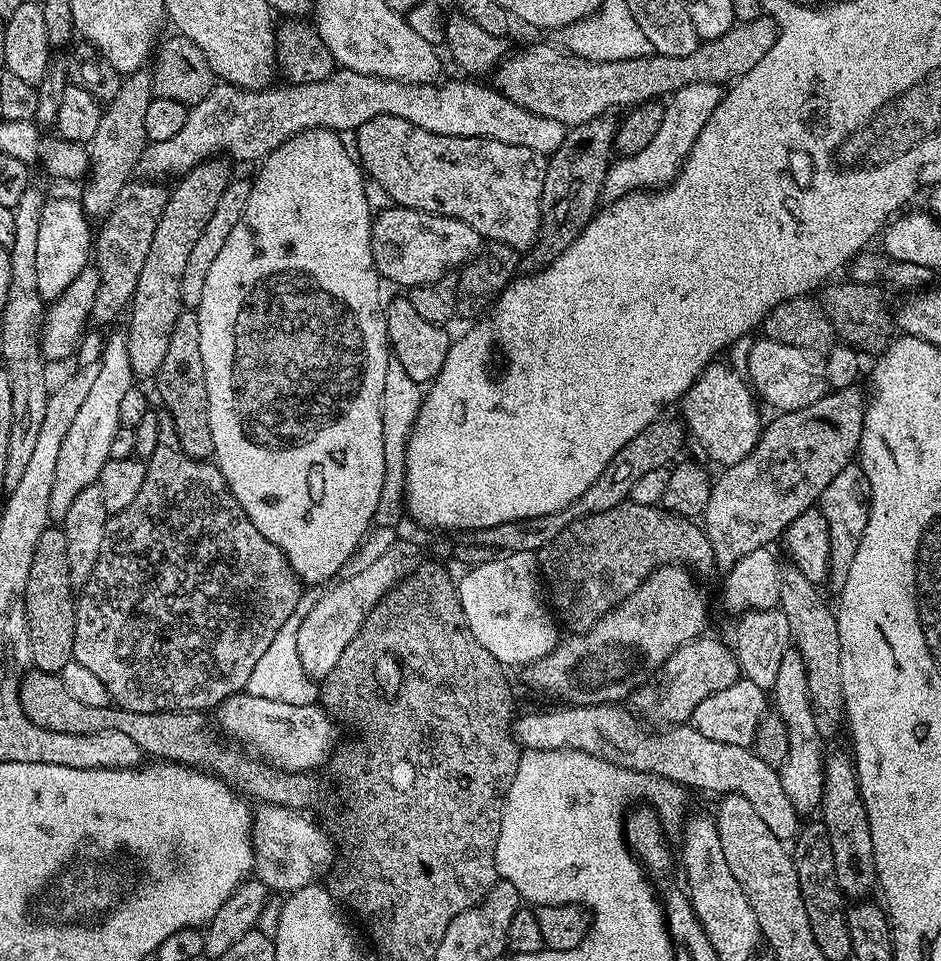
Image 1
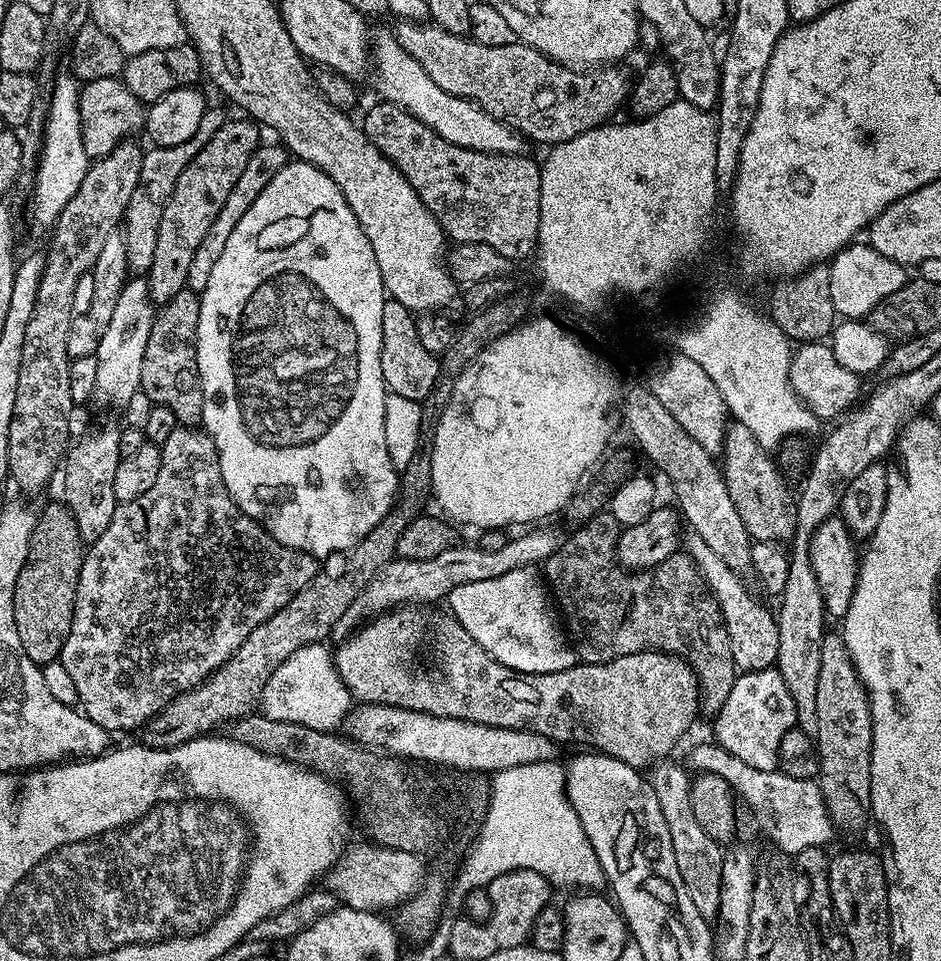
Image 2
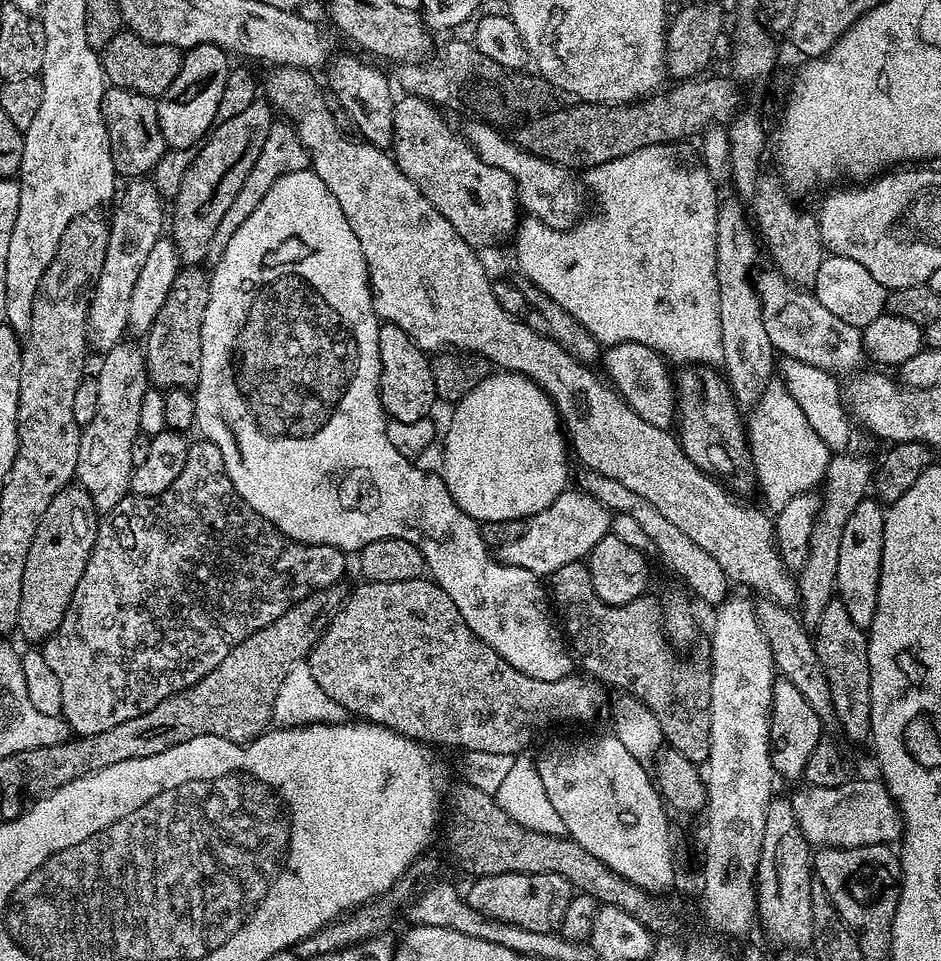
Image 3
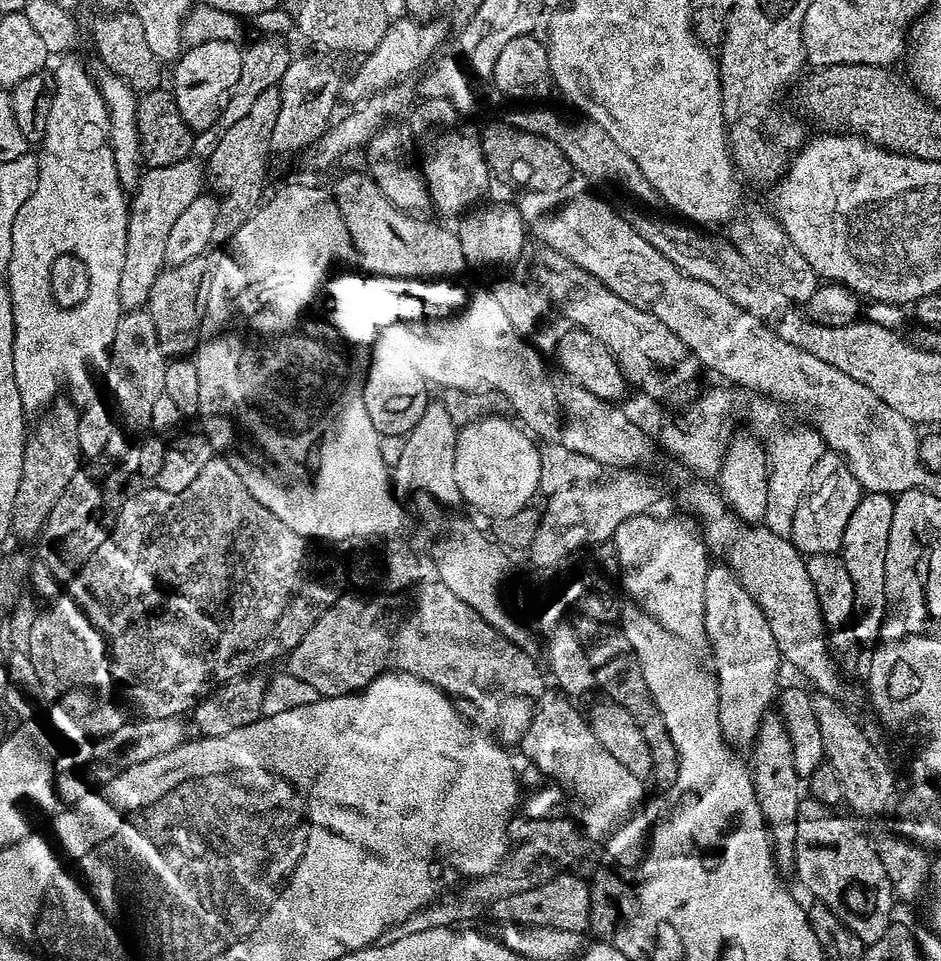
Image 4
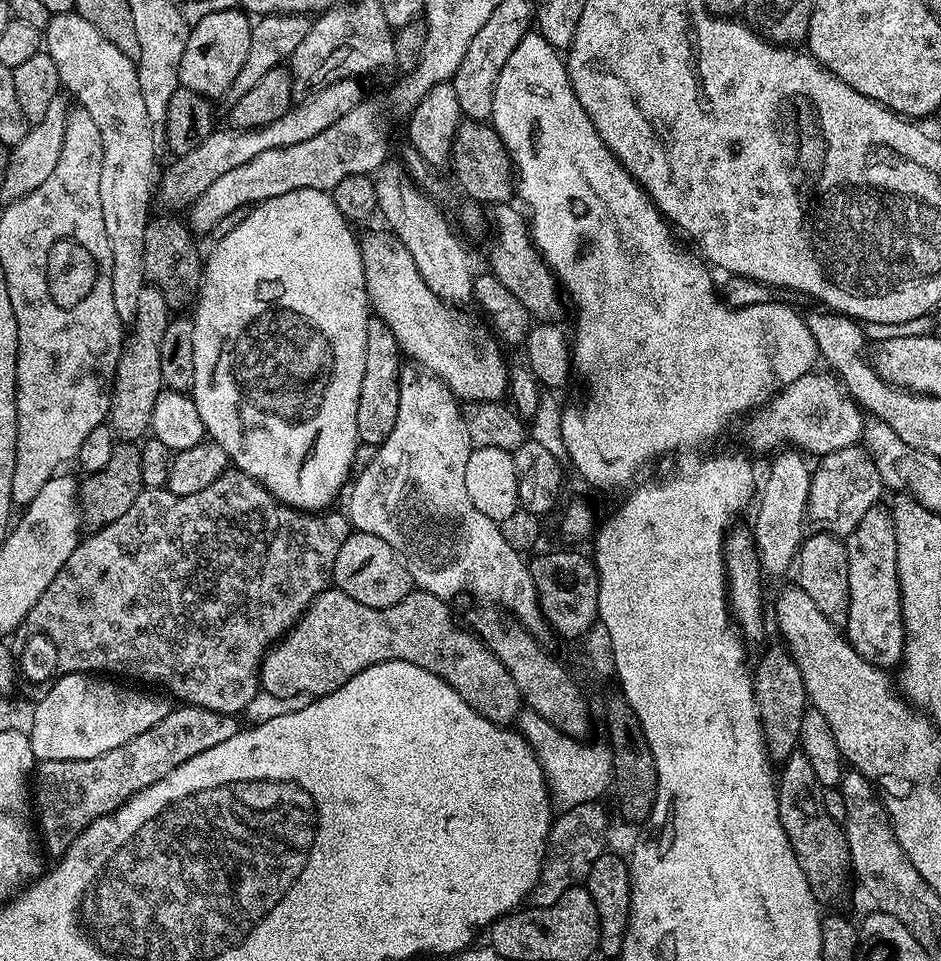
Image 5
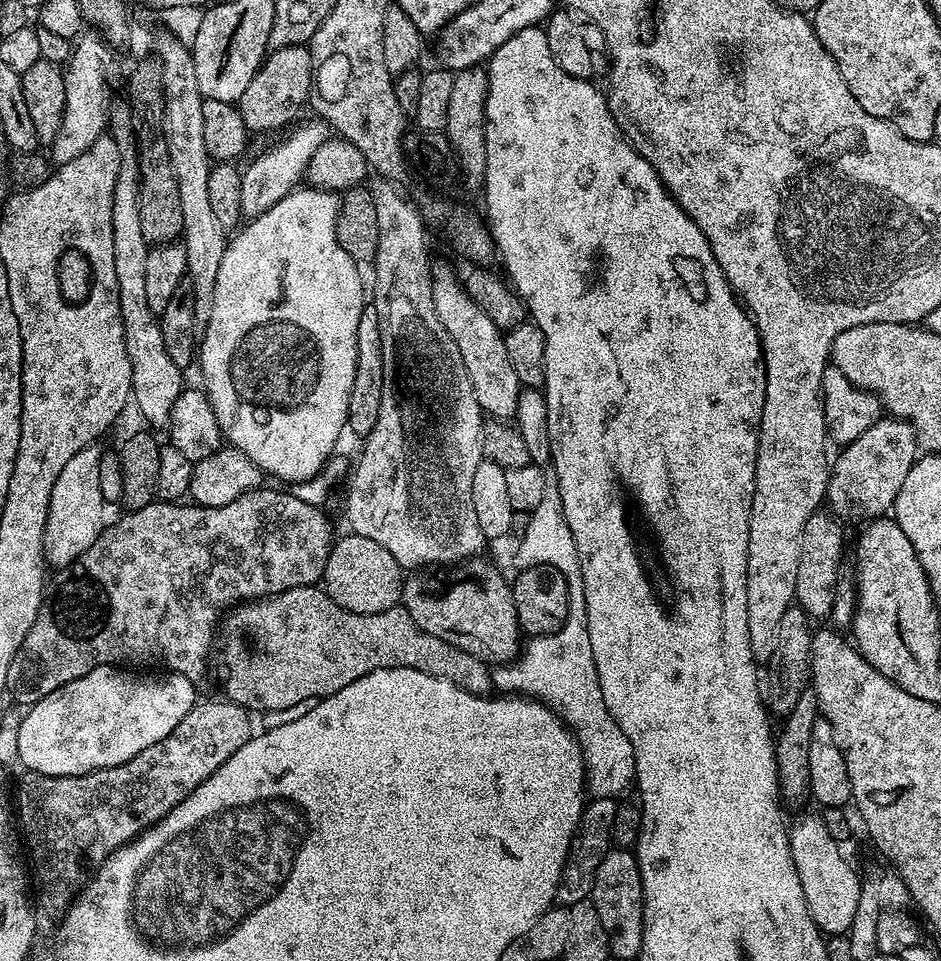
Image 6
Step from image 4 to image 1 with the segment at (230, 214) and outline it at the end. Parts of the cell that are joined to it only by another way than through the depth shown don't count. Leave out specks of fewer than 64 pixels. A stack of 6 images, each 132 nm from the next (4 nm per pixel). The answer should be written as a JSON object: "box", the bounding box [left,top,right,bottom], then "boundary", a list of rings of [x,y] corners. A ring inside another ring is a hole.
{"box":[128,158,233,377],"boundary":[[[209,158],[203,160],[198,166],[175,181],[176,189],[172,188],[168,193],[168,201],[161,210],[160,219],[156,221],[156,229],[151,239],[150,250],[146,253],[146,260],[142,265],[142,272],[138,276],[137,288],[133,292],[130,301],[132,317],[128,320],[128,357],[132,367],[133,377],[155,377],[156,371],[162,366],[166,356],[166,349],[170,346],[170,334],[174,334],[174,322],[180,317],[182,311],[182,274],[186,274],[186,261],[190,258],[190,250],[198,243],[202,230],[206,230],[206,222],[214,218],[214,206],[218,206],[218,198],[226,190],[228,181],[233,179],[233,165],[224,158]]]}

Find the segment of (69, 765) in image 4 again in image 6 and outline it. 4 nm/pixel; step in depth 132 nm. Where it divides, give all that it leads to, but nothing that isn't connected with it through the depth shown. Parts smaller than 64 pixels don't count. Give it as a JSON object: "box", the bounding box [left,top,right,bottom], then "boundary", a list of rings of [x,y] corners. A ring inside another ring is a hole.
{"box":[14,699,253,918],"boundary":[[[219,699],[209,704],[196,703],[190,714],[186,714],[186,718],[182,718],[182,722],[178,722],[178,726],[174,726],[174,730],[170,730],[162,742],[154,742],[154,746],[142,750],[142,754],[116,768],[99,768],[96,772],[87,772],[81,776],[40,776],[30,771],[23,773],[20,785],[14,788],[14,808],[20,811],[20,824],[24,827],[32,860],[36,863],[40,904],[50,915],[60,918],[68,911],[82,887],[80,875],[84,868],[91,869],[103,864],[111,852],[123,844],[129,844],[141,832],[157,824],[171,808],[178,806],[199,784],[206,782],[206,778],[210,778],[210,774],[214,774],[214,770],[218,770],[218,766],[222,766],[230,754],[252,739],[253,717],[249,709],[227,699]]]}

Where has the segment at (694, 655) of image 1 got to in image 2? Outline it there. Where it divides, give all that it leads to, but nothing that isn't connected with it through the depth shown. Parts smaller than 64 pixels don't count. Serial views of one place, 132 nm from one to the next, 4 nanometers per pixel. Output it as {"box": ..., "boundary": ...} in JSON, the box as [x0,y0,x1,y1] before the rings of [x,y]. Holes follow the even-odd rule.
{"box":[334,606,700,770],"boundary":[[[401,606],[393,608],[387,612],[379,613],[367,622],[361,623],[359,627],[351,633],[349,640],[344,640],[340,644],[340,649],[335,649],[334,661],[336,672],[340,675],[340,681],[347,686],[348,692],[353,701],[360,704],[389,704],[395,708],[405,708],[416,712],[425,712],[431,716],[449,716],[455,720],[469,720],[482,726],[494,726],[495,728],[513,728],[514,730],[526,730],[527,732],[541,732],[543,736],[563,742],[572,740],[576,732],[580,736],[585,736],[589,740],[593,749],[599,750],[605,756],[613,756],[622,762],[626,762],[637,770],[647,769],[649,766],[673,755],[676,743],[680,740],[680,735],[695,722],[696,716],[700,712],[700,688],[696,685],[696,674],[689,664],[678,656],[670,656],[667,652],[639,652],[638,654],[626,654],[622,658],[614,658],[605,664],[586,664],[578,662],[573,668],[558,670],[557,672],[547,672],[546,674],[526,674],[516,672],[510,666],[502,666],[470,634],[466,634],[463,626],[457,622],[451,611],[435,612],[432,606]],[[425,648],[428,651],[429,664],[425,668],[420,668],[416,672],[416,651]]]}

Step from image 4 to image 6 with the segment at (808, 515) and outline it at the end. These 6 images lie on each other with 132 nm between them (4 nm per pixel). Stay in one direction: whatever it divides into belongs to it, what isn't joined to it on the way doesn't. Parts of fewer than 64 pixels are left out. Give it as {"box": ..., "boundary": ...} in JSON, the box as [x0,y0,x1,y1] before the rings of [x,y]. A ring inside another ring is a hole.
{"box":[826,418,918,518],"boundary":[[[881,418],[854,442],[839,449],[840,457],[835,457],[828,478],[826,504],[833,513],[852,512],[861,508],[870,518],[880,518],[893,507],[902,481],[910,474],[910,466],[918,459],[916,431],[905,420]]]}

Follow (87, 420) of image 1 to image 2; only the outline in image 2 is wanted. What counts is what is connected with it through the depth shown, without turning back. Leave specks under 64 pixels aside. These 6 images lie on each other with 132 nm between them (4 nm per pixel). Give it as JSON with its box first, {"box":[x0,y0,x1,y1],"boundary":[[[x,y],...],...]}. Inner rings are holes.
{"box":[95,279,154,410],"boundary":[[[129,279],[118,298],[118,306],[114,306],[110,326],[106,326],[102,342],[98,342],[95,355],[98,362],[95,403],[109,404],[116,410],[123,410],[126,402],[130,402],[131,396],[140,391],[142,354],[146,354],[146,342],[150,338],[153,319],[154,305],[151,296],[148,295],[147,279]]]}

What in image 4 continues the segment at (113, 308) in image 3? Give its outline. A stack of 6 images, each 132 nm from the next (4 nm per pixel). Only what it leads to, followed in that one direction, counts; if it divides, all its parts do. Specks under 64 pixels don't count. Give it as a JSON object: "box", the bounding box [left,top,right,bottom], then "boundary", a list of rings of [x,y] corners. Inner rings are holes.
{"box":[118,158,206,310],"boundary":[[[187,158],[174,162],[170,166],[158,166],[148,168],[141,175],[134,191],[128,200],[128,229],[126,230],[126,258],[122,261],[122,278],[118,281],[118,298],[121,309],[131,310],[134,308],[144,308],[150,298],[150,286],[154,286],[154,278],[165,267],[164,250],[166,237],[170,234],[170,226],[174,226],[178,214],[194,202],[194,198],[202,195],[200,188],[206,184],[206,168],[199,159]]]}

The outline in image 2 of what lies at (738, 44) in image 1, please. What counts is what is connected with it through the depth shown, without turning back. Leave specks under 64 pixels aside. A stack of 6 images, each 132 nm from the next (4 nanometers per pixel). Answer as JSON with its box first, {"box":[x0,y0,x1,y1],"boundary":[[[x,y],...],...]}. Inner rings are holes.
{"box":[394,19,630,146],"boundary":[[[401,19],[394,28],[396,41],[446,90],[446,94],[461,96],[472,100],[486,114],[498,118],[503,124],[508,124],[515,132],[529,141],[537,140],[543,146],[561,144],[570,138],[578,138],[586,130],[594,130],[602,124],[607,124],[620,107],[625,107],[630,96],[630,76],[620,69],[620,66],[592,66],[587,70],[577,70],[567,64],[560,64],[542,54],[528,44],[515,43],[502,46],[486,46],[468,36],[455,36],[439,28],[431,22],[417,22]]]}

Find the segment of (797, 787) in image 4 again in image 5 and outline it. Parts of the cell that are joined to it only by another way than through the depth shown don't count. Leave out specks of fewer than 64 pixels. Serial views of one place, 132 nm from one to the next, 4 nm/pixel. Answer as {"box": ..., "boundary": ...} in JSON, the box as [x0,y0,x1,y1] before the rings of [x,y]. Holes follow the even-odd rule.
{"box":[752,646,809,762],"boundary":[[[783,646],[772,648],[757,664],[754,664],[754,683],[752,692],[756,696],[756,705],[760,715],[760,725],[764,731],[764,745],[768,748],[769,757],[773,761],[783,762],[797,751],[800,742],[800,731],[802,730],[802,714],[809,708],[808,691],[802,682],[802,674],[798,666],[792,661],[788,649]]]}

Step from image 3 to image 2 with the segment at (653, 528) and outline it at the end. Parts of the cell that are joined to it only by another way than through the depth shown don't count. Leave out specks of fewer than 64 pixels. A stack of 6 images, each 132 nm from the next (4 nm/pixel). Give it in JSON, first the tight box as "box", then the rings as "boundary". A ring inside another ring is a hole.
{"box":[682,531,778,672],"boundary":[[[689,531],[683,537],[682,548],[687,556],[695,562],[696,568],[700,572],[700,577],[714,593],[720,613],[724,619],[726,630],[730,634],[730,650],[734,650],[734,662],[740,672],[757,672],[763,668],[771,668],[775,665],[778,654],[778,626],[776,616],[768,613],[754,597],[748,593],[748,588],[743,584],[741,573],[730,570],[698,534]]]}

